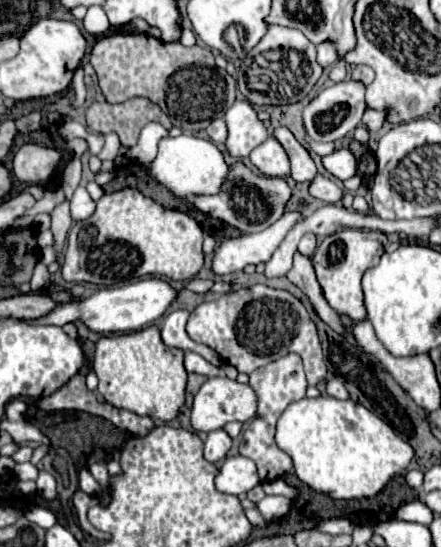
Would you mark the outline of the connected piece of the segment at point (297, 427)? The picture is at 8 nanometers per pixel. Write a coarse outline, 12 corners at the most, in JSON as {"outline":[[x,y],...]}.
{"outline":[[302,398],[276,444],[334,500],[378,494],[414,448],[362,404]]}

